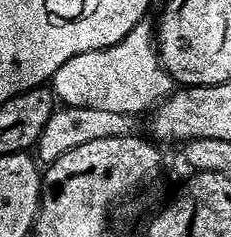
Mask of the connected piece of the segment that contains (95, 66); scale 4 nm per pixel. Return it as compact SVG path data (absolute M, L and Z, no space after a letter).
M144 19L115 46L85 51L69 58L63 66L59 66L49 82L54 97L66 107L110 111L126 116L149 107L152 109L172 93L175 84L157 55L154 30L154 25Z

